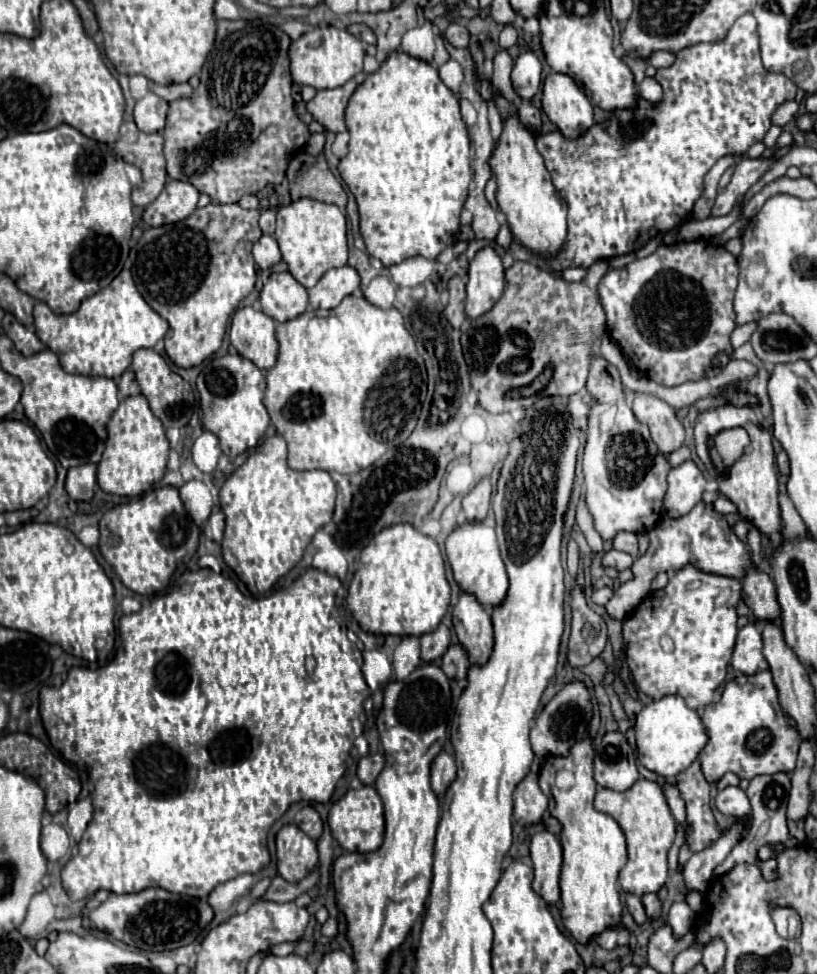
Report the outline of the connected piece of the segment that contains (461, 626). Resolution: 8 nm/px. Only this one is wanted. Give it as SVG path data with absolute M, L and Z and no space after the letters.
M462 592L452 612L452 622L458 640L468 654L468 660L476 666L486 664L494 646L490 608L484 608L476 602L474 596Z

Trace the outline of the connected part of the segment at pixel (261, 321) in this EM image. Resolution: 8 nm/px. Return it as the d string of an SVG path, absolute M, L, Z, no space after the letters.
M244 306L236 310L232 318L230 340L240 356L252 360L260 370L268 370L274 366L278 356L274 330L276 324L270 316L254 310L252 306Z

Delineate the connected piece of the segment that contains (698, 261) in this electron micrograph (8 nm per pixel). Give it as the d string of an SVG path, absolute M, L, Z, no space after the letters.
M708 240L678 242L672 246L662 244L654 254L646 258L636 258L628 266L610 270L598 284L600 304L606 312L606 326L610 338L620 346L624 356L636 366L644 376L660 386L680 386L684 382L694 382L706 378L708 364L726 352L734 352L730 344L730 334L736 328L734 322L734 292L738 284L738 260L724 246L714 246Z

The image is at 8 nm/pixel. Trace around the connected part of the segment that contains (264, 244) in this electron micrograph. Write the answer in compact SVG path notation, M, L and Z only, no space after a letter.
M264 234L264 236L254 244L252 254L254 254L256 264L258 264L262 270L266 270L266 268L278 264L280 258L282 258L282 256L280 256L278 242L276 242L270 234Z

